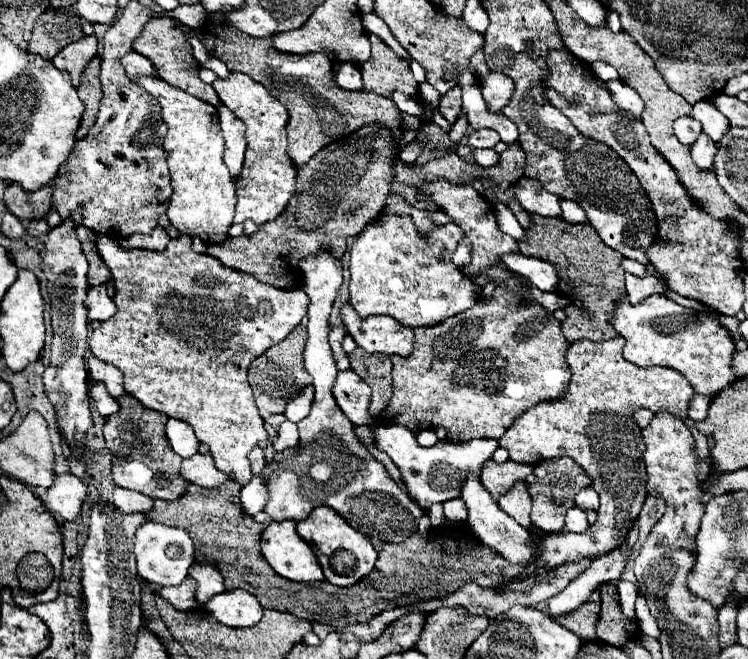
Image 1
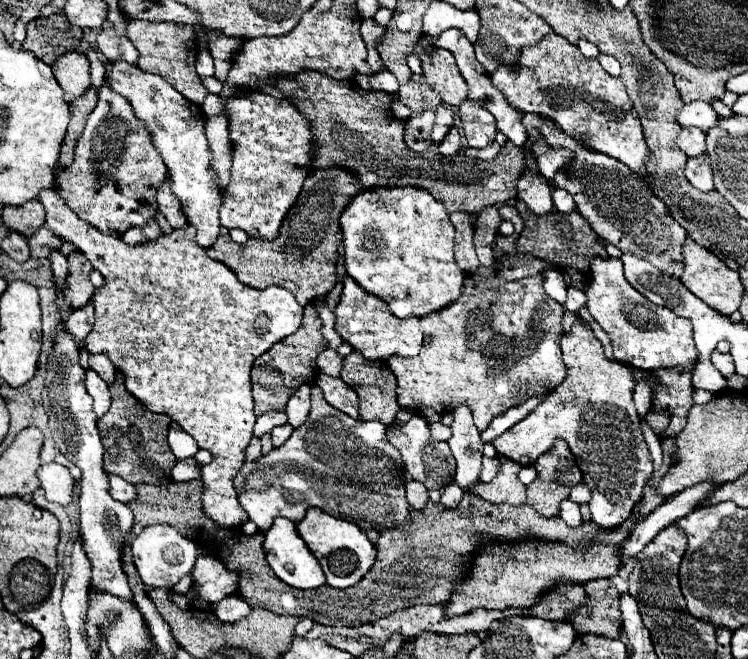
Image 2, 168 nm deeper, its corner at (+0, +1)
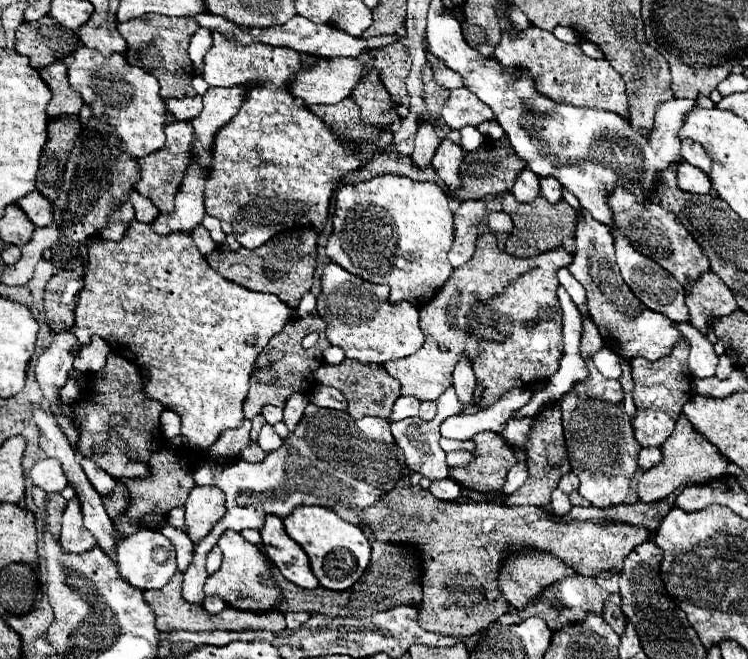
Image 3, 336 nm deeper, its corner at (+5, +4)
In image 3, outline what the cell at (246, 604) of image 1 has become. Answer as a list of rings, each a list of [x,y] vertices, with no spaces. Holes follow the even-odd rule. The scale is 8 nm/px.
[[[206,597],[204,599],[204,609],[208,611],[208,613],[220,613],[222,609],[226,609],[228,605],[226,605],[226,601],[222,599],[222,597]]]

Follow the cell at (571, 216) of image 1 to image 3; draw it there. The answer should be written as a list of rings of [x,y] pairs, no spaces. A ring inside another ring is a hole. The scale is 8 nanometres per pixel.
[[[544,177],[540,181],[540,189],[542,189],[542,197],[546,197],[550,203],[562,201],[562,185],[554,181],[554,177]]]

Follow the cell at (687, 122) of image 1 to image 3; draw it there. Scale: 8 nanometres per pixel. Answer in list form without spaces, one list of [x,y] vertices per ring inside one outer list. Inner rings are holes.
[[[684,139],[680,151],[682,151],[684,161],[700,167],[704,173],[710,173],[710,157],[708,157],[706,151],[702,149],[702,145],[698,145],[698,143],[692,141],[692,139]]]

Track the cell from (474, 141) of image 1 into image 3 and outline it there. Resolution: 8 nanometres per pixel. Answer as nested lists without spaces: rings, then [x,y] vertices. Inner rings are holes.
[[[460,87],[452,91],[450,99],[444,103],[442,119],[450,129],[462,129],[466,125],[478,127],[480,123],[494,119],[494,113],[474,93],[470,93],[466,87]]]

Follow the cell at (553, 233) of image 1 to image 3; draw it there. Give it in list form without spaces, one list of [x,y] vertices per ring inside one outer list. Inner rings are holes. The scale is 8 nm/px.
[[[506,193],[502,197],[502,209],[514,221],[514,229],[506,241],[506,253],[510,251],[512,255],[534,257],[558,247],[562,247],[568,253],[574,253],[574,247],[576,247],[574,231],[578,223],[578,213],[566,201],[560,201],[558,205],[550,205],[544,197],[538,197],[532,203],[520,203],[512,193]]]

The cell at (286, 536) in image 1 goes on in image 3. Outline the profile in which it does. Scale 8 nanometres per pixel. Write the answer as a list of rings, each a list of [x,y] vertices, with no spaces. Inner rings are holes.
[[[266,515],[266,523],[260,535],[266,555],[288,581],[302,589],[318,587],[318,579],[314,577],[314,573],[310,573],[310,563],[304,549],[288,537],[288,533],[284,531],[284,523],[282,519],[278,519],[278,515]]]

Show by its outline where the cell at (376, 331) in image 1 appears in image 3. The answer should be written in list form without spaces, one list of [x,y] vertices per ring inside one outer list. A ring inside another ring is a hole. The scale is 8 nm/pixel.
[[[328,263],[322,275],[322,295],[316,305],[318,315],[326,323],[326,337],[332,345],[344,349],[348,359],[360,363],[386,363],[416,353],[424,335],[418,325],[418,309],[406,301],[392,305],[388,285],[376,285],[350,275],[336,263]]]

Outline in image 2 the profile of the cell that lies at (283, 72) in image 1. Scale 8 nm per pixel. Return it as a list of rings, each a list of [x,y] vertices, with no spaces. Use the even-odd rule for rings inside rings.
[[[301,72],[297,76],[281,78],[277,80],[277,88],[285,92],[293,92],[295,98],[291,100],[299,112],[303,112],[305,118],[313,124],[313,134],[319,136],[319,150],[313,156],[315,168],[345,168],[357,176],[357,180],[365,188],[391,188],[391,186],[423,186],[427,188],[437,200],[441,200],[447,208],[447,212],[469,212],[479,214],[481,208],[503,204],[511,198],[517,198],[517,180],[525,170],[525,154],[511,144],[509,140],[505,146],[501,146],[501,152],[493,160],[471,160],[463,152],[457,156],[443,156],[439,154],[437,146],[429,148],[427,152],[413,152],[403,142],[403,120],[397,120],[391,112],[391,98],[387,92],[367,92],[353,86],[351,82],[339,82],[329,76],[323,76],[321,72]]]

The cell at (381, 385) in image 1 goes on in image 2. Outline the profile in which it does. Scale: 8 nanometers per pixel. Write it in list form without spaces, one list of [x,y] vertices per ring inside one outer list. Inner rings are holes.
[[[351,352],[343,360],[343,368],[341,368],[339,378],[357,392],[357,396],[359,396],[359,416],[363,420],[381,420],[381,422],[387,422],[387,424],[391,424],[395,420],[395,414],[399,412],[397,394],[395,394],[397,380],[395,380],[393,372],[383,362],[369,362],[359,352]]]

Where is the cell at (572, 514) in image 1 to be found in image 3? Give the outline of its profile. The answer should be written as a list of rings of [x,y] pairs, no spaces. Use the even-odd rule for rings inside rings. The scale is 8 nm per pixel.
[[[556,489],[556,491],[552,493],[550,509],[552,509],[554,515],[560,515],[560,517],[562,517],[562,515],[566,515],[566,513],[572,509],[572,503],[570,503],[568,495],[564,495],[560,489]]]

